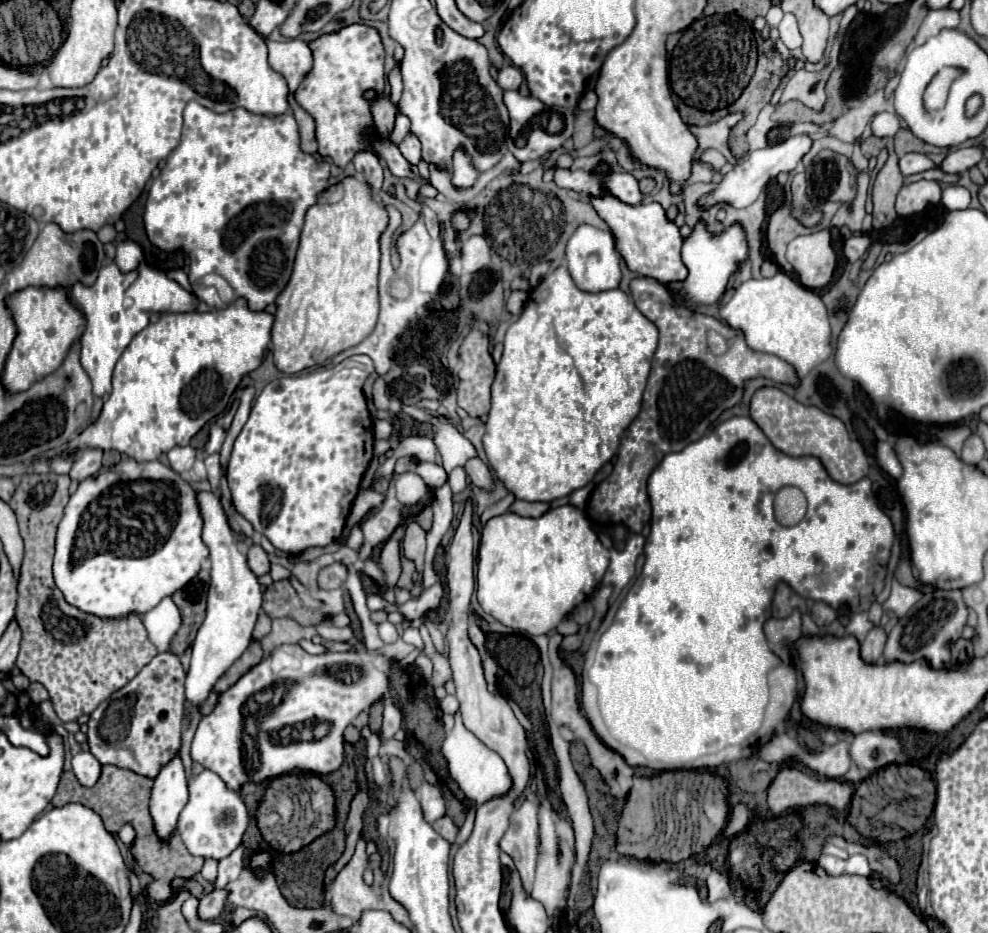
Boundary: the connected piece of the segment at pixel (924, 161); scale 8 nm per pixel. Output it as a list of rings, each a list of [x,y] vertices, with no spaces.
[[[905,154],[899,160],[899,168],[901,168],[903,176],[911,176],[911,174],[919,174],[925,170],[933,170],[935,162],[925,154]]]

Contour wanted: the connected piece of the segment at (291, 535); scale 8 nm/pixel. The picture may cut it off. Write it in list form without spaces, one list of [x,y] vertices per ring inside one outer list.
[[[359,354],[337,366],[273,380],[255,400],[249,420],[235,440],[227,480],[235,510],[247,518],[255,530],[267,536],[277,550],[301,554],[307,548],[329,546],[339,540],[359,492],[363,472],[373,458],[373,420],[363,396],[363,384],[371,372],[371,358]]]

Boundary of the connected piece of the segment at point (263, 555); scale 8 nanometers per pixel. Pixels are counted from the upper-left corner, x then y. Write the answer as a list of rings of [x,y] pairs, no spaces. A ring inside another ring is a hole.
[[[253,544],[253,546],[247,550],[247,564],[249,564],[249,568],[251,568],[257,576],[269,572],[269,556],[267,556],[267,552],[265,552],[261,546],[257,546],[257,544]]]

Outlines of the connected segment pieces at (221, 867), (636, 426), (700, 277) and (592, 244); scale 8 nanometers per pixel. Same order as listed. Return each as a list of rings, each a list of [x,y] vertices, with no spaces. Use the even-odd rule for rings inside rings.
[[[241,843],[229,856],[223,858],[218,864],[218,875],[214,889],[222,889],[229,882],[235,880],[243,870],[242,856],[245,846]]]
[[[637,278],[631,282],[633,302],[639,312],[659,330],[659,346],[653,356],[651,376],[643,394],[641,412],[621,438],[621,448],[613,472],[593,490],[587,516],[595,524],[625,524],[639,534],[651,520],[651,504],[647,496],[647,478],[659,460],[669,452],[679,452],[685,444],[699,440],[719,414],[735,406],[743,396],[743,386],[755,376],[767,376],[779,384],[799,386],[797,370],[777,356],[749,350],[741,332],[723,322],[679,306],[673,294],[657,280]],[[717,332],[727,340],[727,352],[715,356],[707,346],[707,334]]]
[[[699,222],[697,228],[691,232],[691,236],[683,242],[683,262],[689,270],[689,276],[683,282],[669,284],[669,290],[683,292],[687,300],[697,302],[697,304],[719,302],[719,298],[727,290],[729,276],[739,268],[739,262],[743,262],[745,258],[747,258],[747,242],[739,226],[727,228],[721,236],[711,236],[705,224]]]
[[[587,224],[577,228],[577,232],[571,236],[571,240],[567,244],[565,264],[567,264],[575,284],[581,290],[601,292],[601,290],[611,290],[611,288],[619,286],[619,280],[621,280],[619,252],[615,248],[615,236],[609,230],[599,230],[595,226],[587,226]]]

